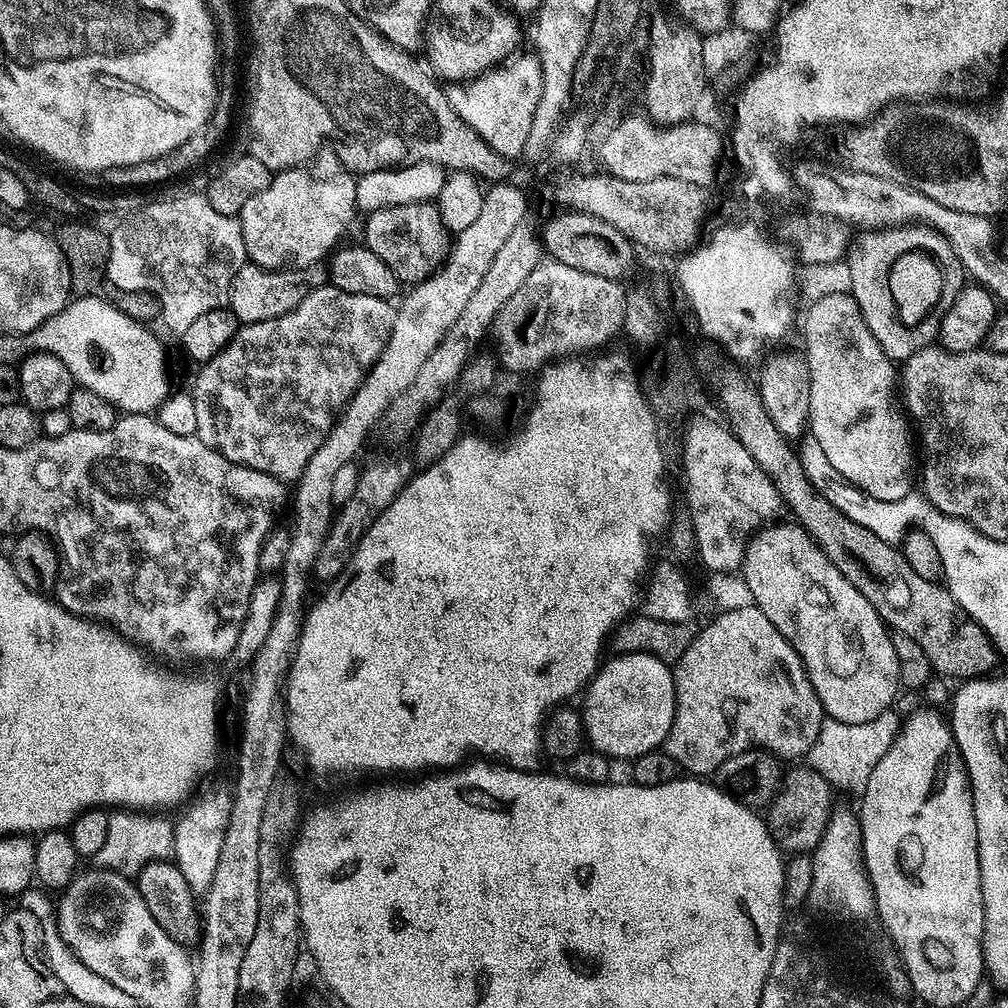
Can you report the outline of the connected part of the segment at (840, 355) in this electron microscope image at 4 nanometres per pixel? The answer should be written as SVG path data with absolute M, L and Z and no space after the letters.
M827 294L826 297L818 298L817 301L809 303L806 309L808 309L808 313L806 313L804 316L804 356L806 359L808 359L808 361L806 361L806 367L808 370L808 394L807 394L806 399L808 402L807 427L810 429L810 436L812 432L813 438L816 439L817 446L820 447L821 454L824 455L825 462L828 463L829 466L832 467L834 471L837 472L838 475L836 476L839 477L841 481L847 481L849 484L854 485L855 488L860 488L862 491L864 491L864 494L866 496L869 496L870 498L878 498L882 502L898 502L902 498L906 498L907 496L913 495L914 488L912 488L912 444L914 448L914 440L913 440L913 437L912 437L912 440L910 437L908 437L908 428L910 432L910 424L909 424L909 421L906 419L905 413L902 411L901 405L898 403L898 368L897 368L897 365L891 359L889 359L887 354L884 353L878 340L874 338L874 334L870 334L870 328L866 326L866 322L862 318L862 314L858 310L858 302L850 294L849 295L847 294Z

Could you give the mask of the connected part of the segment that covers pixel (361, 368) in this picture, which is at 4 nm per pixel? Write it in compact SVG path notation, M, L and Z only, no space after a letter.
M316 286L309 290L306 298L302 298L302 302L298 302L298 306L294 306L294 310L290 310L278 318L270 318L266 322L241 324L240 329L236 331L234 338L224 347L223 351L207 360L205 364L199 365L200 373L196 376L196 389L192 388L190 392L197 414L195 436L206 446L213 448L215 452L222 453L230 462L254 470L262 470L262 474L270 474L285 482L295 481L302 474L302 470L306 470L306 462L310 462L314 450L318 450L318 446L322 446L326 434L336 423L340 413L344 411L345 404L360 389L364 377L372 369L372 363L382 354L382 350L390 338L390 330L395 317L396 308L382 298L374 298L366 294L346 294L331 286L325 286L325 288Z

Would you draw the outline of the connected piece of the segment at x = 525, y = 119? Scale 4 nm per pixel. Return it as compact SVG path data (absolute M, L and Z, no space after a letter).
M536 54L530 56L513 55L511 58L496 64L487 71L465 79L459 86L451 89L450 99L456 108L457 114L471 126L480 137L498 154L509 158L524 156L526 138L531 132L532 123L535 120L535 111L538 110L540 95L542 94L544 74L540 68L540 57Z

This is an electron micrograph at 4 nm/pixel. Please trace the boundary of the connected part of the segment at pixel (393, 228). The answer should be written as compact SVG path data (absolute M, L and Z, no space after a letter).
M435 203L386 206L382 210L367 213L365 220L368 221L364 224L363 243L374 250L374 254L378 254L378 258L382 258L390 270L394 270L401 285L415 286L445 263L450 247L450 233Z

